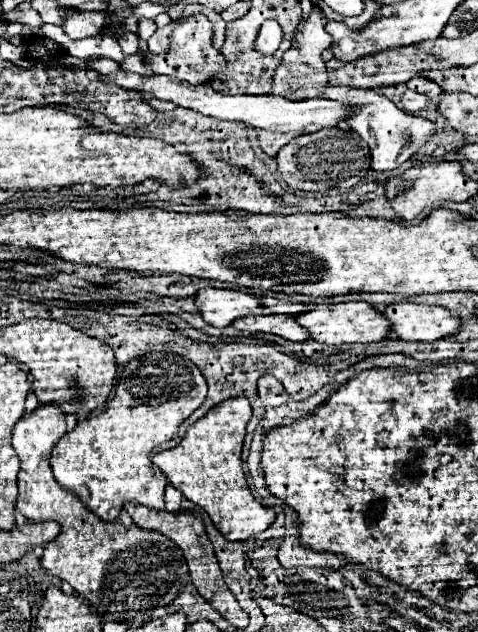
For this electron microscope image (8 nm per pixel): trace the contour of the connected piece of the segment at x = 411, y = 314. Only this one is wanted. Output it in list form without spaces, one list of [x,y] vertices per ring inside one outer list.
[[[402,302],[388,306],[382,314],[392,322],[392,334],[398,340],[436,342],[460,330],[460,316],[442,306]]]

